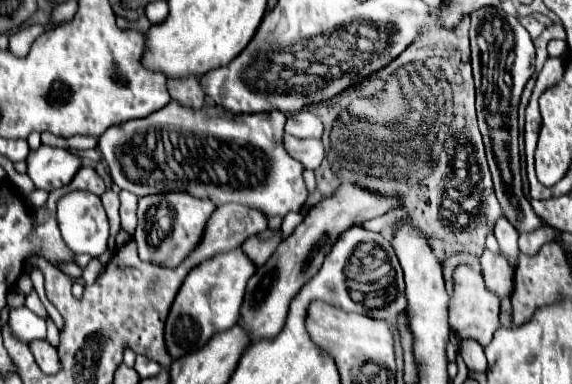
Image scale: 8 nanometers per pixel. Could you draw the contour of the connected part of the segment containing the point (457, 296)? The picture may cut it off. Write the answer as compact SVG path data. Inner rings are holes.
M457 265L453 271L453 295L449 297L449 327L465 339L477 341L481 347L491 343L493 333L499 329L499 297L487 289L485 279L473 265Z

